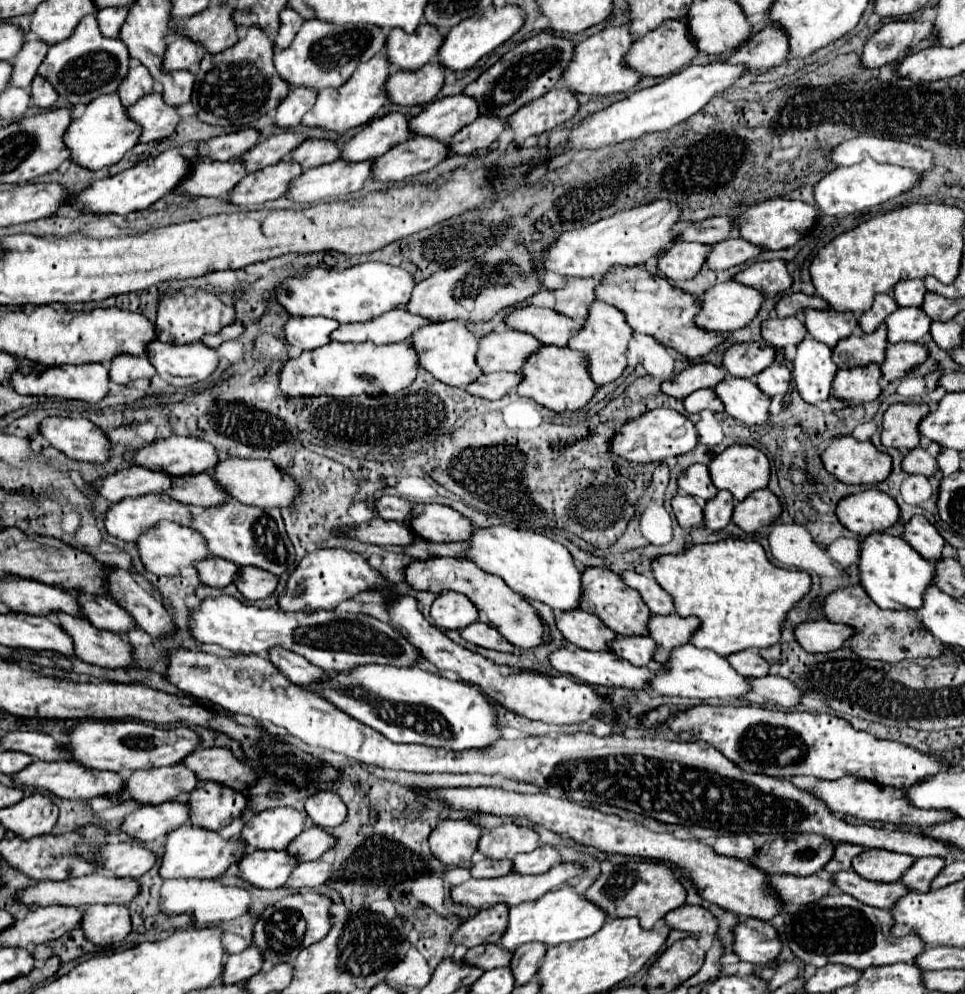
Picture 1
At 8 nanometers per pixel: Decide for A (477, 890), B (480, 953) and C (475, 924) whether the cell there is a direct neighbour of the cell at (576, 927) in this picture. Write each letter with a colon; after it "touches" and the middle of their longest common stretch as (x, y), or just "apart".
A: touches (540, 896)
B: touches (505, 948)
C: touches (505, 925)

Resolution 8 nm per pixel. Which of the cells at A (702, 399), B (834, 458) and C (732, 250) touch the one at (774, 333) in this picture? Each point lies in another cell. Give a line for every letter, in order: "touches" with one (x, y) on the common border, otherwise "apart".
A: apart
B: apart
C: apart

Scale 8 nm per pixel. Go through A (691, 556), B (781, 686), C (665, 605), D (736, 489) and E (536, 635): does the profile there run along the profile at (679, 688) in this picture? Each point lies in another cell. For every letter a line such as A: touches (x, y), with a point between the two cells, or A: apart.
A: touches (708, 649)
B: touches (747, 691)
C: apart
D: apart
E: apart

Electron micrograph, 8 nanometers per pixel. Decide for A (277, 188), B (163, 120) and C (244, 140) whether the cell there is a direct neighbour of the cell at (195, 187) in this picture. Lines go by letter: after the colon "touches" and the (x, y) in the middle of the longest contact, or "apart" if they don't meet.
A: touches (236, 185)
B: apart
C: touches (219, 160)

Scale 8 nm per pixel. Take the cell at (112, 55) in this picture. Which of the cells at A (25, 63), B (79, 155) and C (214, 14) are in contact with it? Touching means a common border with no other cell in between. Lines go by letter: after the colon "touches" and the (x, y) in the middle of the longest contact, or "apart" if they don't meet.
A: touches (43, 59)
B: touches (100, 96)
C: apart

